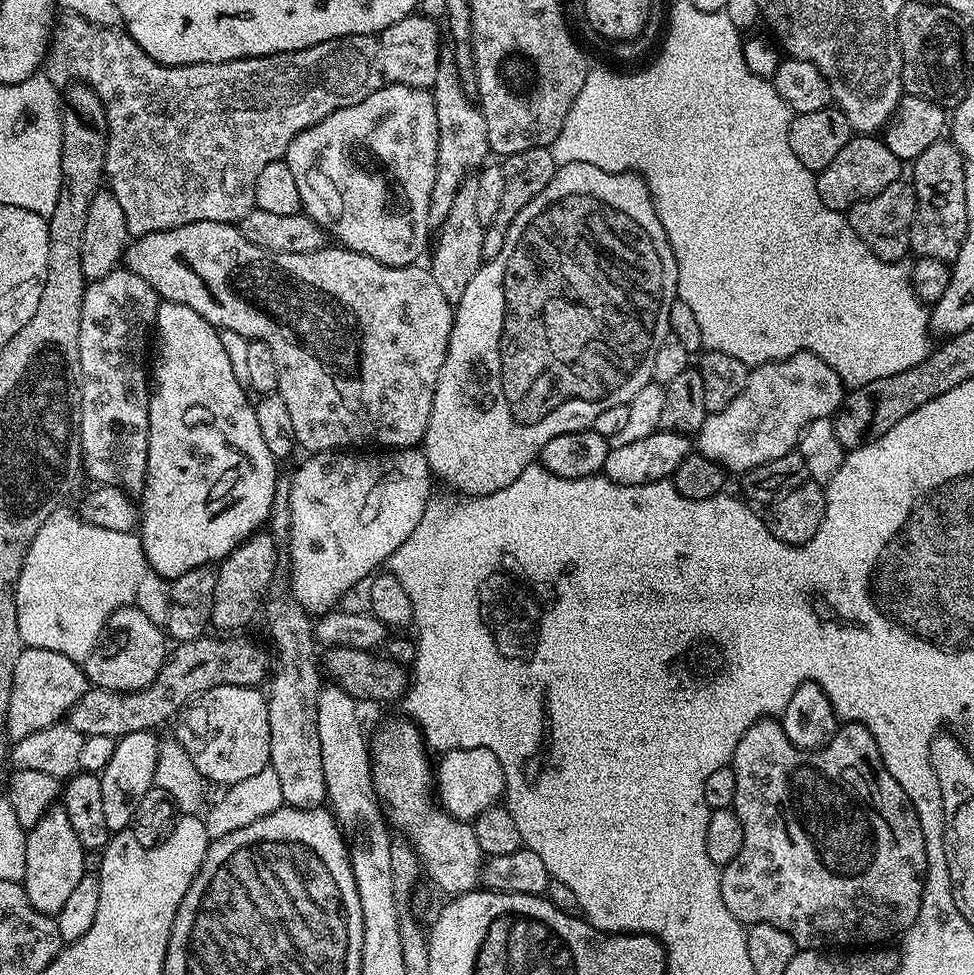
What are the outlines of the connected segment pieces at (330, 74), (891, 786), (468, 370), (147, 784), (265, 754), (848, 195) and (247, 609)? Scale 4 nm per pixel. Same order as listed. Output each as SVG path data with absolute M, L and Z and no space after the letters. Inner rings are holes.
M70 12L61 15L53 23L52 36L48 40L48 53L44 55L42 72L58 90L64 90L70 84L78 83L88 84L94 90L94 94L98 94L106 110L106 122L108 123L104 179L107 187L114 194L114 198L118 198L118 203L122 206L122 214L126 214L129 237L135 238L155 232L165 232L168 228L186 226L190 222L222 222L223 224L239 222L251 208L256 207L258 174L262 174L262 169L270 166L270 162L284 160L288 155L290 142L294 142L294 138L302 134L302 130L322 122L322 118L346 106L354 106L362 102L362 98L370 98L374 90L384 88L388 84L405 84L415 88L431 89L442 59L440 32L442 36L442 28L437 21L428 16L413 14L402 18L402 22L394 22L394 26L378 33L334 38L293 52L279 52L269 56L247 56L241 60L227 60L217 64L160 64L154 58L150 58L150 54L146 54L146 50L142 50L142 46L138 46L138 42L134 42L127 32L116 28L102 28L99 24L92 24L86 18Z
M761 718L750 725L746 734L742 734L742 742L738 742L730 766L734 770L736 783L732 808L738 814L738 822L742 822L742 850L738 850L738 858L734 858L734 862L723 865L720 893L726 910L730 910L730 914L734 914L741 925L778 926L778 930L786 930L786 934L794 938L797 949L800 950L860 950L865 946L883 945L891 936L899 937L908 931L914 918L918 918L918 910L922 906L924 875L928 869L926 842L916 811L906 798L902 786L894 782L894 774L886 770L882 754L878 750L878 742L874 742L867 724L845 723L825 748L807 752L805 748L794 746L794 742L786 738L784 727L775 719Z
M586 162L561 164L554 178L546 185L546 190L534 198L514 218L506 234L502 251L492 260L480 265L478 274L470 278L466 294L458 301L452 317L450 346L446 362L438 374L438 386L434 390L434 406L430 410L430 422L422 441L422 451L428 468L437 481L445 480L453 493L460 496L485 496L510 486L531 464L537 463L542 446L558 434L570 434L591 429L594 418L609 406L628 404L642 390L642 386L653 383L654 354L662 343L662 338L670 335L670 306L678 299L678 266L674 250L666 238L666 230L654 210L652 195L644 177L635 172L607 172L598 170Z
M135 732L119 737L115 741L116 749L108 756L104 764L104 772L99 773L102 782L102 806L109 833L123 832L129 827L131 820L137 819L136 811L142 798L154 786L154 768L158 766L158 750L161 741L156 740L157 733Z
M218 686L203 692L183 709L179 720L174 739L190 754L205 781L237 784L269 767L268 701L259 687Z
M856 134L842 146L842 151L836 155L830 166L822 170L816 177L818 198L830 210L847 213L862 198L874 198L881 190L886 190L895 180L901 179L902 161L900 161L876 134Z
M261 530L252 533L247 540L238 545L229 556L219 561L216 568L216 585L214 586L214 610L211 627L221 628L221 633L236 634L255 616L261 615L269 595L268 587L276 576L277 537L271 531ZM265 595L265 596L264 596Z

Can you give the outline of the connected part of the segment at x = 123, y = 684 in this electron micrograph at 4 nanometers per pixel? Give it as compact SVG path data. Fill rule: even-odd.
M120 608L108 619L106 639L97 644L87 660L83 661L82 667L88 675L89 685L115 692L137 692L150 686L164 665L164 640L166 636L161 625L150 622L140 608Z

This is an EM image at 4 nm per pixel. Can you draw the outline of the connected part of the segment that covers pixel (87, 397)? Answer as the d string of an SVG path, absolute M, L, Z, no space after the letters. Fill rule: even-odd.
M115 268L106 278L91 281L82 298L80 323L80 451L82 468L97 485L120 488L136 498L144 490L148 465L148 393L150 391L150 337L156 311L162 303L156 291L129 268Z

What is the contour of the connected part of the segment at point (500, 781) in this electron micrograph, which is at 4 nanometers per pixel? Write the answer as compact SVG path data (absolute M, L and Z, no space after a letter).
M455 748L443 753L434 768L434 792L439 807L455 820L475 821L487 808L497 807L504 795L504 771L485 748Z

